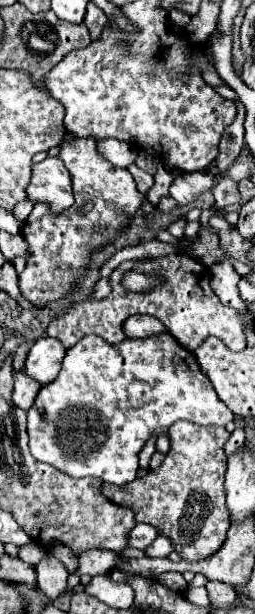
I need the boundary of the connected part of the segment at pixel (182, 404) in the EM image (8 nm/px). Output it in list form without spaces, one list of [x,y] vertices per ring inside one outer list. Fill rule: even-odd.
[[[169,332],[143,340],[123,340],[116,345],[107,344],[95,335],[81,338],[67,350],[59,376],[39,390],[27,416],[29,450],[35,460],[51,464],[73,478],[93,476],[117,486],[135,480],[141,448],[149,438],[169,434],[169,426],[177,420],[189,420],[199,426],[225,426],[235,420],[235,414],[217,400],[213,384],[209,384],[209,378],[201,372],[193,352],[181,346]]]

